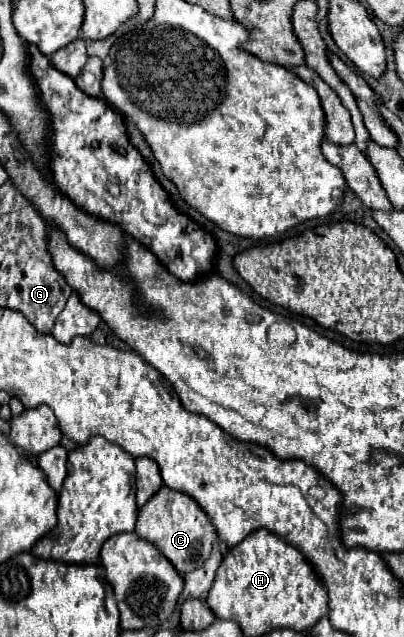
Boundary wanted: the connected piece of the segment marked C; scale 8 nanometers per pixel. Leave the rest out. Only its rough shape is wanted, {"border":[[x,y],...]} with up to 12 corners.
{"border":[[160,487],[134,533],[182,575],[204,565],[216,531],[192,497]]}

